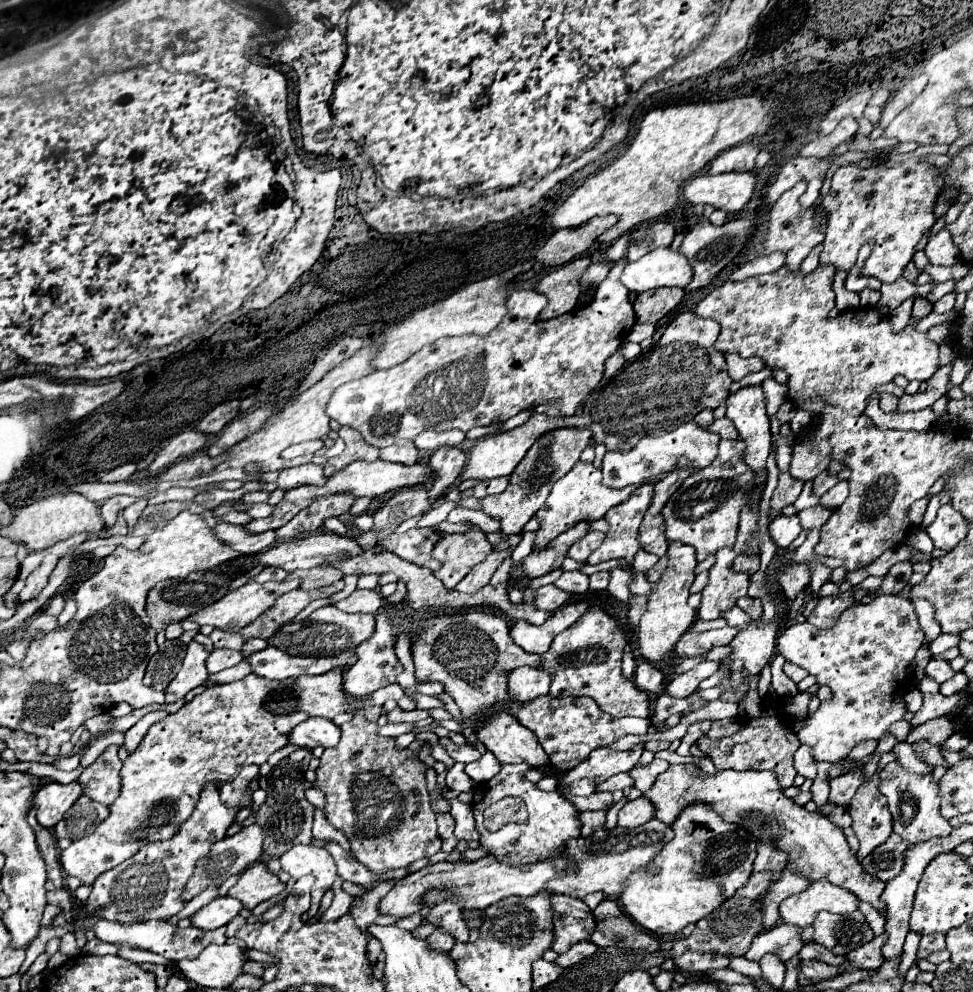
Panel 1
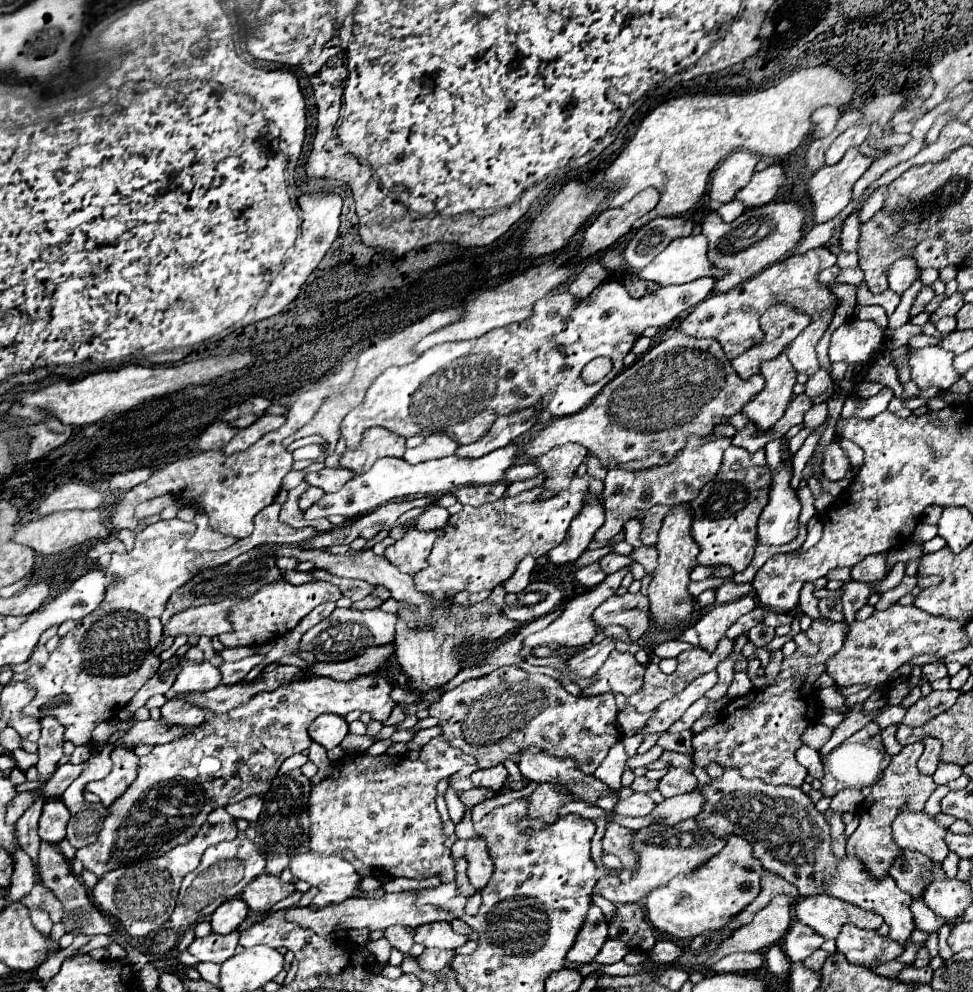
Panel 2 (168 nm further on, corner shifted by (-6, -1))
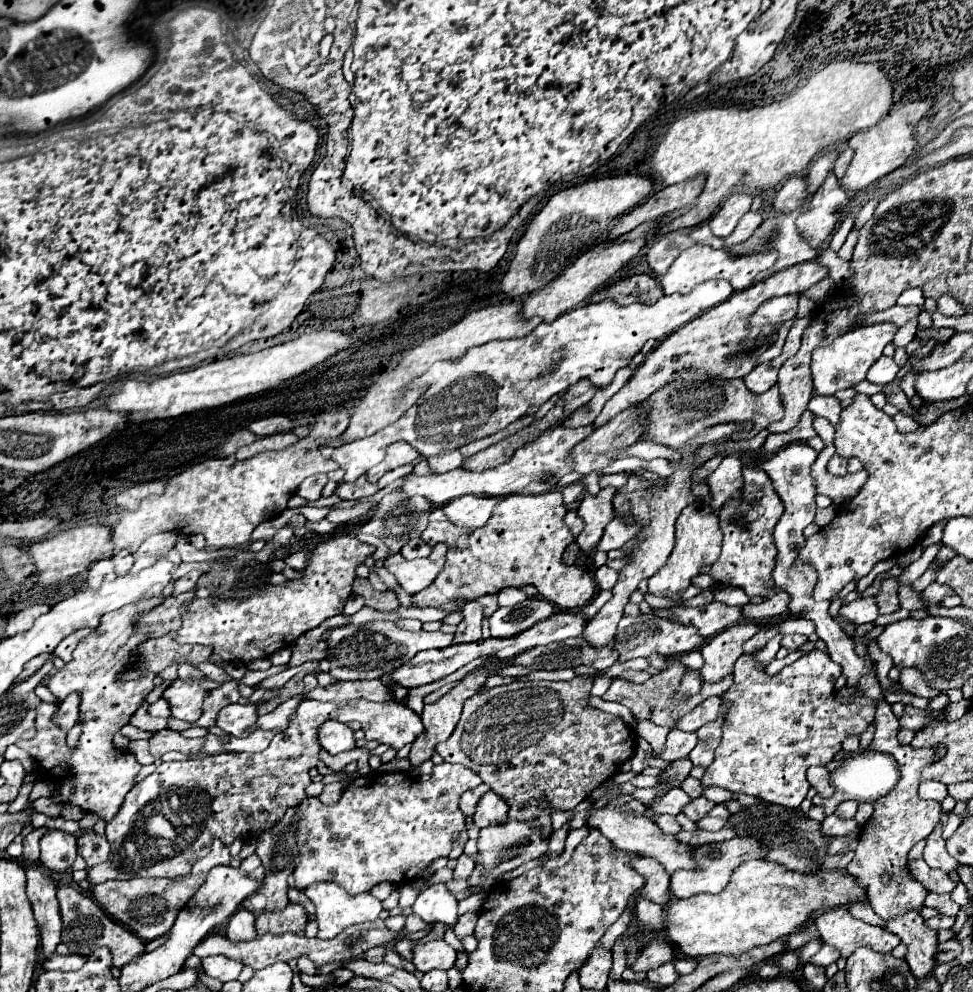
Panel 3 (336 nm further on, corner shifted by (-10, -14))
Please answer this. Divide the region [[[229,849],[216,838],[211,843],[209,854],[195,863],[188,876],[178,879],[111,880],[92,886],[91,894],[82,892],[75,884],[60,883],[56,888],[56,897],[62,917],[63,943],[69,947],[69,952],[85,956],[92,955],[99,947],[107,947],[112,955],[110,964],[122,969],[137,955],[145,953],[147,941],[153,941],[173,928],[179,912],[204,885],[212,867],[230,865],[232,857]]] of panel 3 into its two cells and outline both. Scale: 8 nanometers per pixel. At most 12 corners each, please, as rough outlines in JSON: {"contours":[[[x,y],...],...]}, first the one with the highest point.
{"contours":[[[216,838],[178,879],[92,886],[107,915],[139,940],[173,928],[212,867],[230,865]],[[60,883],[62,941],[90,956],[107,947],[122,969],[146,942],[114,921],[91,894]]]}

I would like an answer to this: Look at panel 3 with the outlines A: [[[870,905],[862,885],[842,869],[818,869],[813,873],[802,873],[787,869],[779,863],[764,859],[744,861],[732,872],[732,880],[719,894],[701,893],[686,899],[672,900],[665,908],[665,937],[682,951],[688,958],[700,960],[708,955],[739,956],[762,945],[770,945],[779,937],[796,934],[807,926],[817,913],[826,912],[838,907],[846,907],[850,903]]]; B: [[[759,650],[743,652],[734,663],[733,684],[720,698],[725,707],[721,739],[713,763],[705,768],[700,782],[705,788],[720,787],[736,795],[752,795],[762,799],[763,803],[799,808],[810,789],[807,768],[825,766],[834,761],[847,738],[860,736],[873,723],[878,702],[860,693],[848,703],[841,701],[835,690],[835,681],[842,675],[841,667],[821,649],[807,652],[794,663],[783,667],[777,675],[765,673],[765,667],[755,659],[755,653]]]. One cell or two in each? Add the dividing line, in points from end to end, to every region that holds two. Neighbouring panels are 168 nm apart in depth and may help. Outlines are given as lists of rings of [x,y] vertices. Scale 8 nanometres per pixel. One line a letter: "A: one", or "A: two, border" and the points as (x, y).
A: one
B: one

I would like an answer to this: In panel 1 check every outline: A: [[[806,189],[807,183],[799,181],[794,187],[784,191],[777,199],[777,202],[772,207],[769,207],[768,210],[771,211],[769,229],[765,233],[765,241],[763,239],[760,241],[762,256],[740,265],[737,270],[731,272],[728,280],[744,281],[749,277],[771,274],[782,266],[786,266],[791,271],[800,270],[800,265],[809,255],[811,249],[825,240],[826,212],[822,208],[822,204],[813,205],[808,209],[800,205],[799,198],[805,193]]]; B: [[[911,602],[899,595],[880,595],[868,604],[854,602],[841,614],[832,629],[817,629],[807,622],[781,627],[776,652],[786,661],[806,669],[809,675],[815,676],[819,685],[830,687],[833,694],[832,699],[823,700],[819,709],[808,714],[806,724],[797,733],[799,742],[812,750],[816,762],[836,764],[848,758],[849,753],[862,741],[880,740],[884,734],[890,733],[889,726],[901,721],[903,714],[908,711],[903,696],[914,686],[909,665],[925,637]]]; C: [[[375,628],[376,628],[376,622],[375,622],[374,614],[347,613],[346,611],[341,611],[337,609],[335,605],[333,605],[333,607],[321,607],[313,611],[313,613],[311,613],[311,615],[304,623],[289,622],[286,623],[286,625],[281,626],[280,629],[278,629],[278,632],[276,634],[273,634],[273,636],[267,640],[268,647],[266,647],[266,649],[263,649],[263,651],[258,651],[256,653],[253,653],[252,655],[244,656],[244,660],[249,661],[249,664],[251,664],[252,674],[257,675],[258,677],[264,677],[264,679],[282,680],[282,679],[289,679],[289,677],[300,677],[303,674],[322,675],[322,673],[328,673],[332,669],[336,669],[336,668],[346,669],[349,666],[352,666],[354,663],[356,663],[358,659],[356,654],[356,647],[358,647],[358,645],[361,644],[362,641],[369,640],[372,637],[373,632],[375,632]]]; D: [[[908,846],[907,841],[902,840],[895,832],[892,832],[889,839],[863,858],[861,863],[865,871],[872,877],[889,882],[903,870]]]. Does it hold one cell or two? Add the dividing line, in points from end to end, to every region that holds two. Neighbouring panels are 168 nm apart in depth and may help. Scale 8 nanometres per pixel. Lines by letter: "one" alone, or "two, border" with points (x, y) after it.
A: two, border (762, 254), (780, 249), (786, 253), (784, 265)
B: one
C: two, border (268, 646), (272, 645), (298, 656), (324, 656), (338, 654), (345, 650), (355, 650)
D: one

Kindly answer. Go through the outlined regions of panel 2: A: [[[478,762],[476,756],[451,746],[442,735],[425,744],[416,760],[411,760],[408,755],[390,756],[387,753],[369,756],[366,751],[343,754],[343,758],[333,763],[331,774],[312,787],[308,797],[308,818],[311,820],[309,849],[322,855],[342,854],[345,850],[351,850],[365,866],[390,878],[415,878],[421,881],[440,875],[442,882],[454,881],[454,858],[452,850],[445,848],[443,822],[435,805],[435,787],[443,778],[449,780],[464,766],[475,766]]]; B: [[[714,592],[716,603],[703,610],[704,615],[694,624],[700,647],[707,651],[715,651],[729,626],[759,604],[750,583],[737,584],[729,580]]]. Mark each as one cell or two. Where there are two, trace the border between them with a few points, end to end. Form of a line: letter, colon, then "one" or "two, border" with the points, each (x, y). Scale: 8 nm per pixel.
A: one
B: two, border (753, 594), (745, 594), (725, 603), (715, 604)

